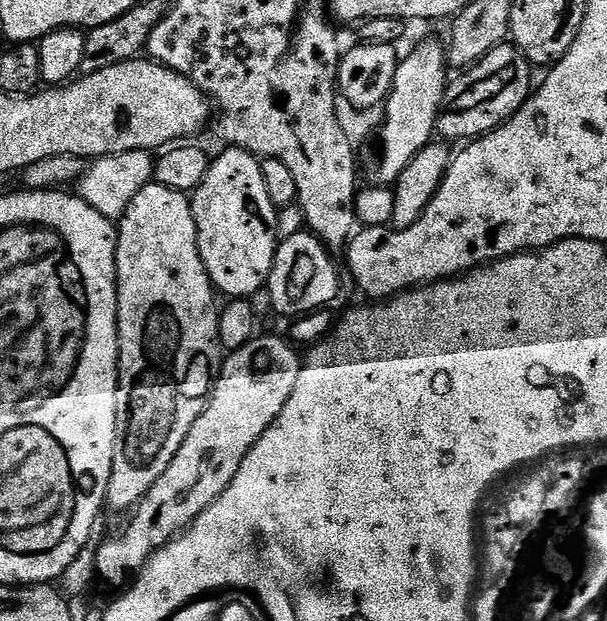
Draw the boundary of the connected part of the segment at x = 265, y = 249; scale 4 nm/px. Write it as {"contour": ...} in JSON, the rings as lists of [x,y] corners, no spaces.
{"contour":[[[231,147],[222,152],[218,159],[214,158],[210,162],[201,184],[191,195],[193,216],[197,226],[197,252],[201,264],[205,266],[205,272],[209,275],[210,284],[218,292],[221,290],[223,294],[229,295],[225,297],[243,299],[264,288],[269,278],[269,266],[273,263],[275,250],[275,231],[271,226],[275,208],[267,197],[257,156],[250,155],[240,147]]]}

